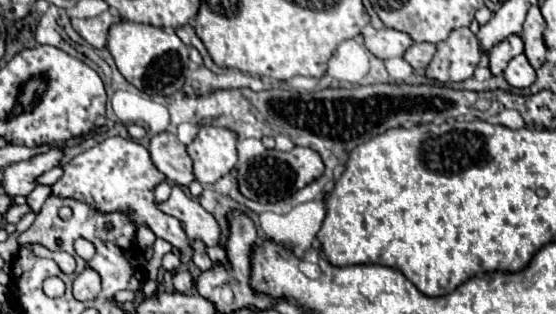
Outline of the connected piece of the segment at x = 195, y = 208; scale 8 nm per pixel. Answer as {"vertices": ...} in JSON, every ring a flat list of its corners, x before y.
{"vertices":[[173,184,169,200,165,204,157,204,157,207,165,214,171,214,177,220,181,220,189,240,201,238,207,246,219,244,219,226,215,218,209,212,205,212,203,206,197,200,193,200,181,186]]}

